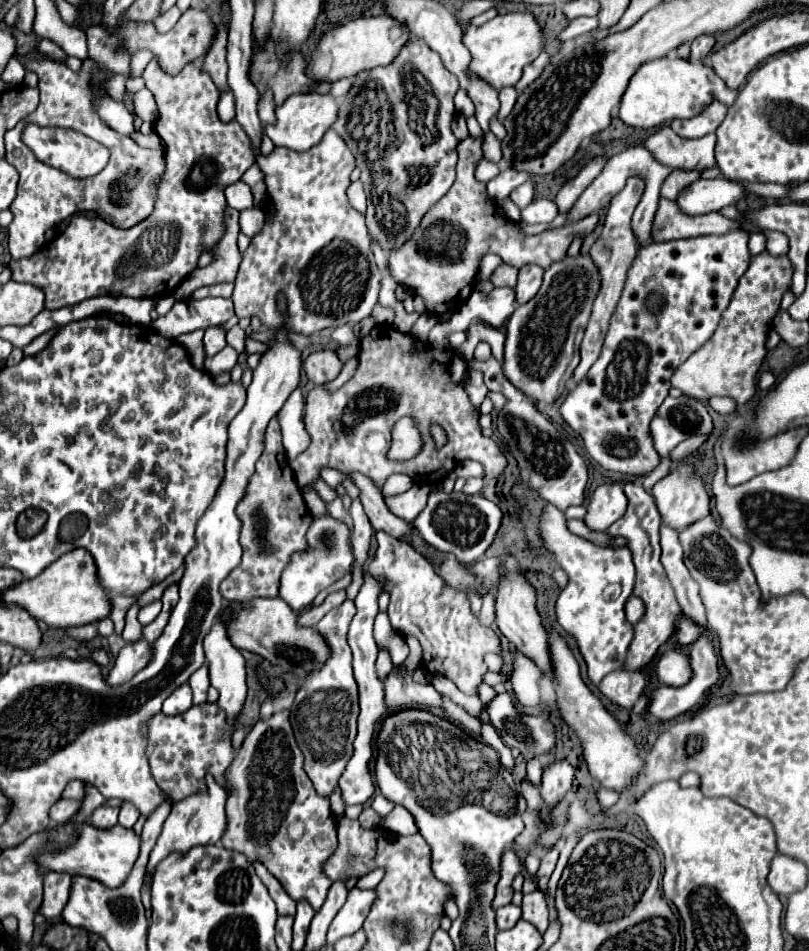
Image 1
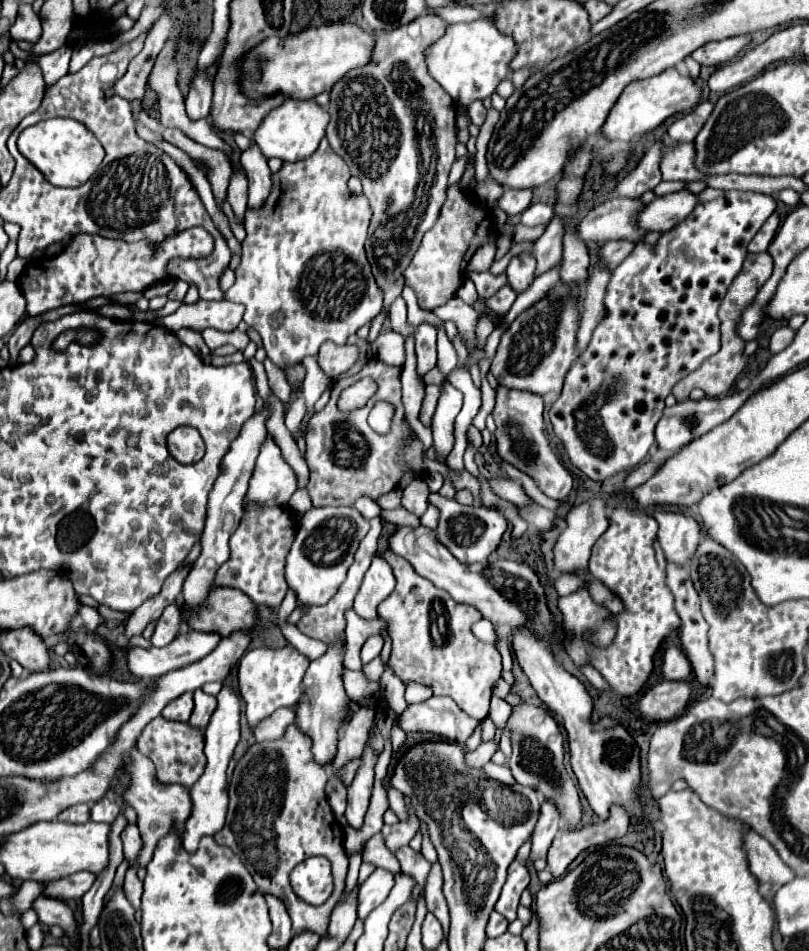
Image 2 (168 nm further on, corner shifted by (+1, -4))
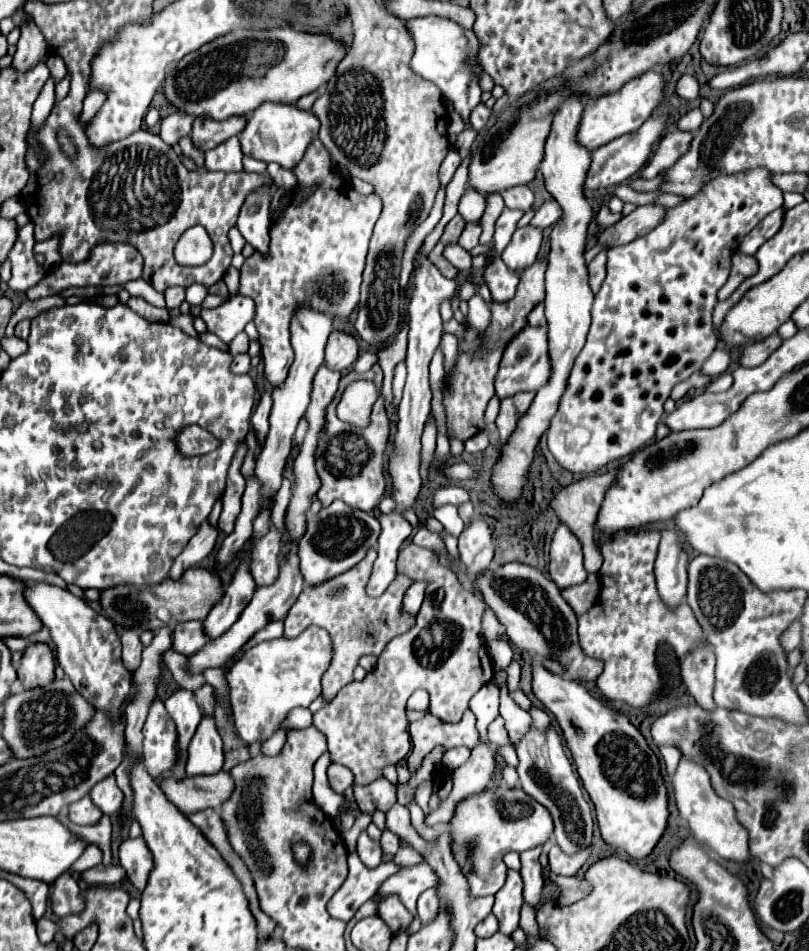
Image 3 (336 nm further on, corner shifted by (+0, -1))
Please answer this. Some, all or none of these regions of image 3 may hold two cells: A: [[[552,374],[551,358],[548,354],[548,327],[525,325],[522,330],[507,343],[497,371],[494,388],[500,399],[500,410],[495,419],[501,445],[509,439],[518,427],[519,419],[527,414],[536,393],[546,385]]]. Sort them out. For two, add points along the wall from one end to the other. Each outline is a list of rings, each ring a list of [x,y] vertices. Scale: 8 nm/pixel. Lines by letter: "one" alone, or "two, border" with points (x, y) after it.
A: two, border (535, 393), (532, 391), (519, 391), (500, 400)

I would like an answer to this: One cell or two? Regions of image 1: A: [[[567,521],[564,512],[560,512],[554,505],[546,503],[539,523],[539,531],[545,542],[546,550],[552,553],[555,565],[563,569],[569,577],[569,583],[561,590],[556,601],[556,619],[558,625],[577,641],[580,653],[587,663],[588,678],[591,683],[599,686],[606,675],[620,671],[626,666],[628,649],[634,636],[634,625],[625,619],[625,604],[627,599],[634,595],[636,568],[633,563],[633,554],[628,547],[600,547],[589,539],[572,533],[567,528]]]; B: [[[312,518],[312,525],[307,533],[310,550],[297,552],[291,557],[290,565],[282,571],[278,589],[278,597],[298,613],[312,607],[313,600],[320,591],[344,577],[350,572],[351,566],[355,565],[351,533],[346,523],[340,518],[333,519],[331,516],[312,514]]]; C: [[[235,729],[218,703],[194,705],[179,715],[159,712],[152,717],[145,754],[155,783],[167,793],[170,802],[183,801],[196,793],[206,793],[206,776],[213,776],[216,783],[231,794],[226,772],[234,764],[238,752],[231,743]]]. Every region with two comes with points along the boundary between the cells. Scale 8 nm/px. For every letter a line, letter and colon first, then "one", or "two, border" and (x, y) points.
A: one
B: one
C: one

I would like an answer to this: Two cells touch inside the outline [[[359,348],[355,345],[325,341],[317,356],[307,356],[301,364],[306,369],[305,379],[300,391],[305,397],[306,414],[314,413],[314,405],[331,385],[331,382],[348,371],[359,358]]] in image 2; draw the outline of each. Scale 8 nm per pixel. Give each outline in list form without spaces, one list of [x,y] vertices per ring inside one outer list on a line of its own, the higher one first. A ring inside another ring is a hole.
[[[325,341],[317,353],[319,367],[334,381],[338,375],[348,371],[359,358],[359,348],[355,345],[340,344]]]
[[[307,356],[302,359],[301,364],[306,369],[306,375],[302,385],[300,385],[300,391],[305,397],[306,414],[313,414],[315,403],[331,385],[332,380],[319,367],[317,356]]]

